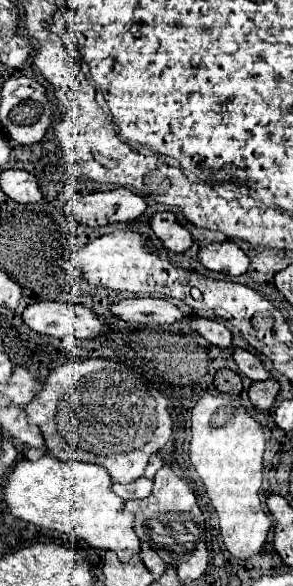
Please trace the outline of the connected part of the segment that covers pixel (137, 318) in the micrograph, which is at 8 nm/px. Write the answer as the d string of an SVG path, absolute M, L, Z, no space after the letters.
M124 299L118 303L112 303L110 315L128 321L128 323L144 323L144 325L166 325L174 321L182 321L180 309L166 301L166 299Z

